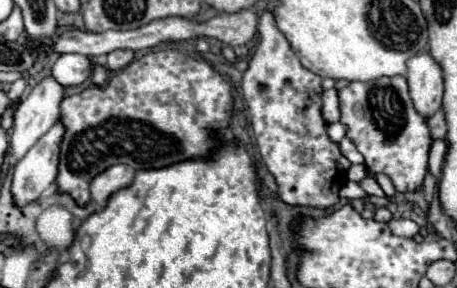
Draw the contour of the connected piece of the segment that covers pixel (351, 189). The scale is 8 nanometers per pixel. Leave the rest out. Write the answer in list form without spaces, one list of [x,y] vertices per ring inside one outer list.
[[[345,184],[345,186],[341,188],[339,196],[341,196],[341,198],[347,198],[347,200],[357,200],[357,198],[367,200],[367,198],[369,198],[367,192],[365,192],[359,184]]]

